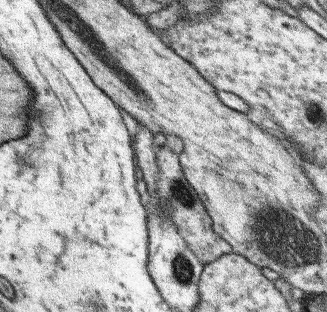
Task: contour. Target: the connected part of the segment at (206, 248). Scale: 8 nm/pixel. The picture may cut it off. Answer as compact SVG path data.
M161 147L156 157L158 157L158 167L160 167L160 182L158 182L160 185L158 185L158 189L162 191L158 195L163 199L163 204L170 207L166 211L170 215L170 219L174 221L174 225L178 227L178 231L185 237L190 249L194 250L194 253L204 264L214 263L220 257L232 253L233 245L213 229L213 219L205 209L203 201L200 201L200 195L188 183L181 165L180 155L174 153L170 147Z

